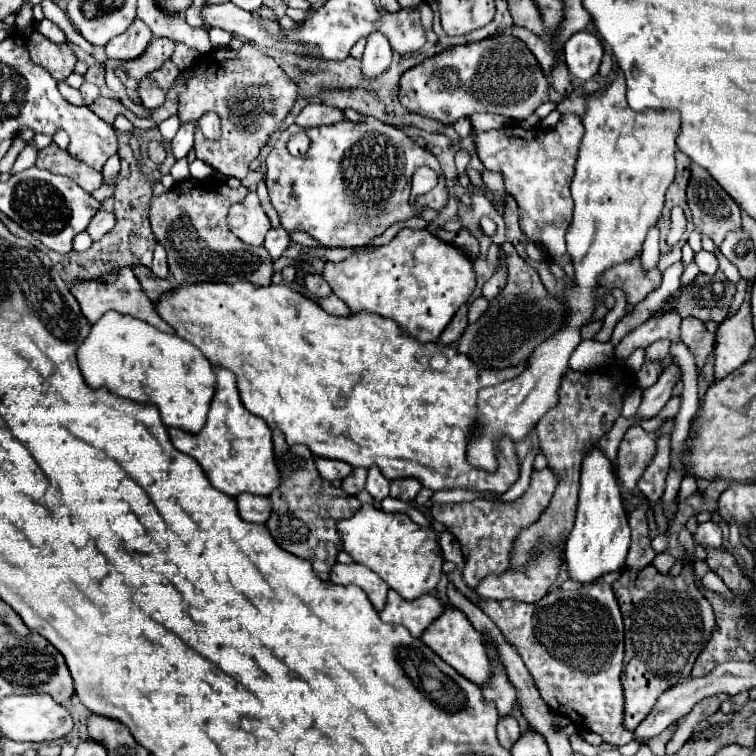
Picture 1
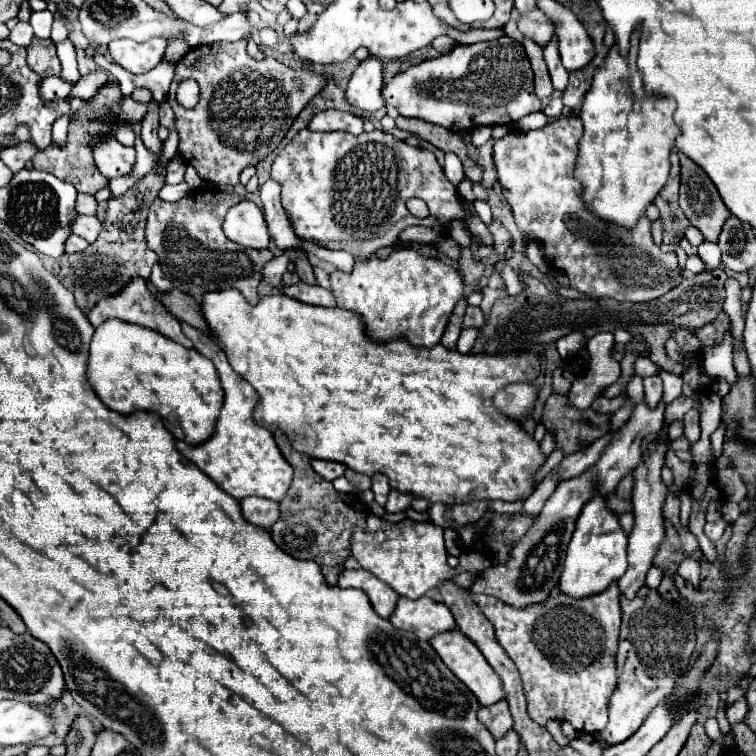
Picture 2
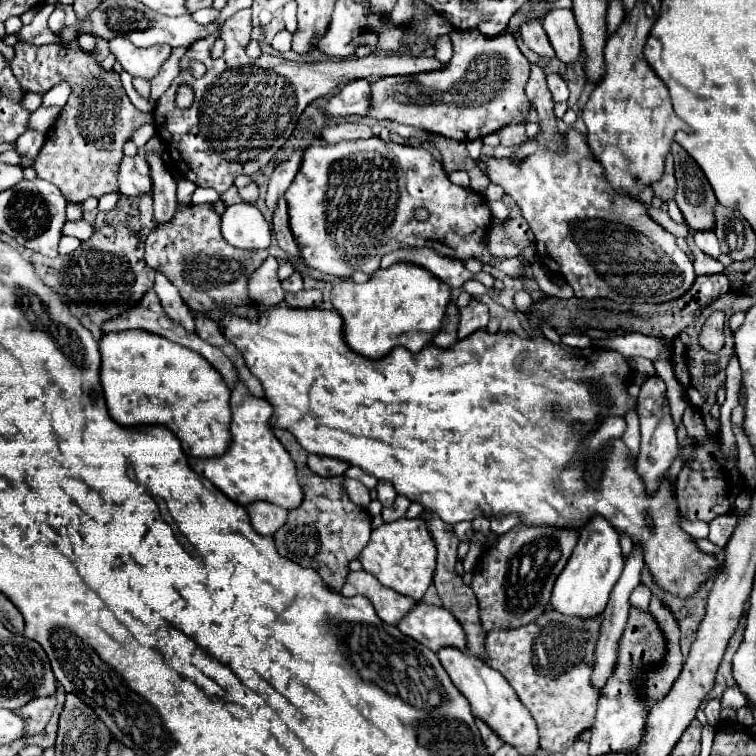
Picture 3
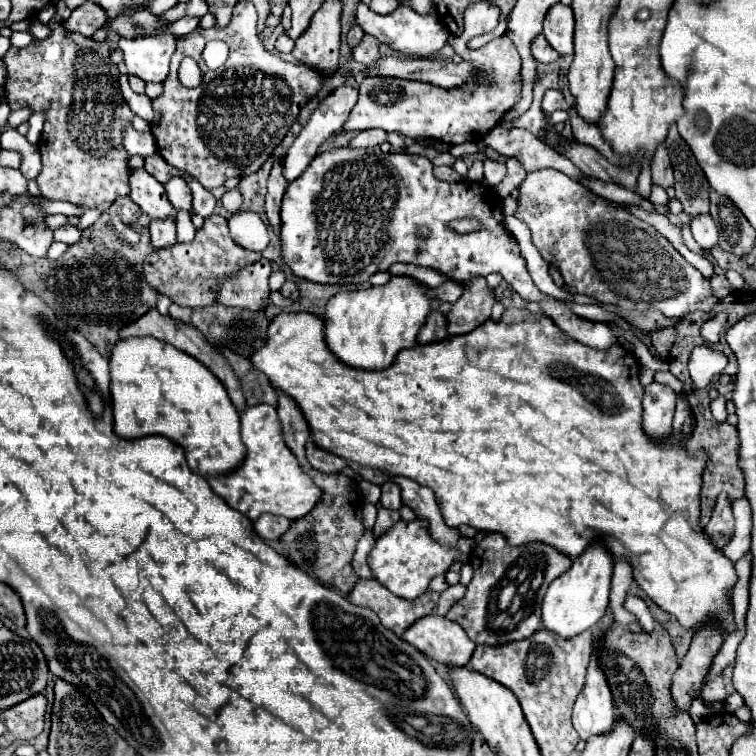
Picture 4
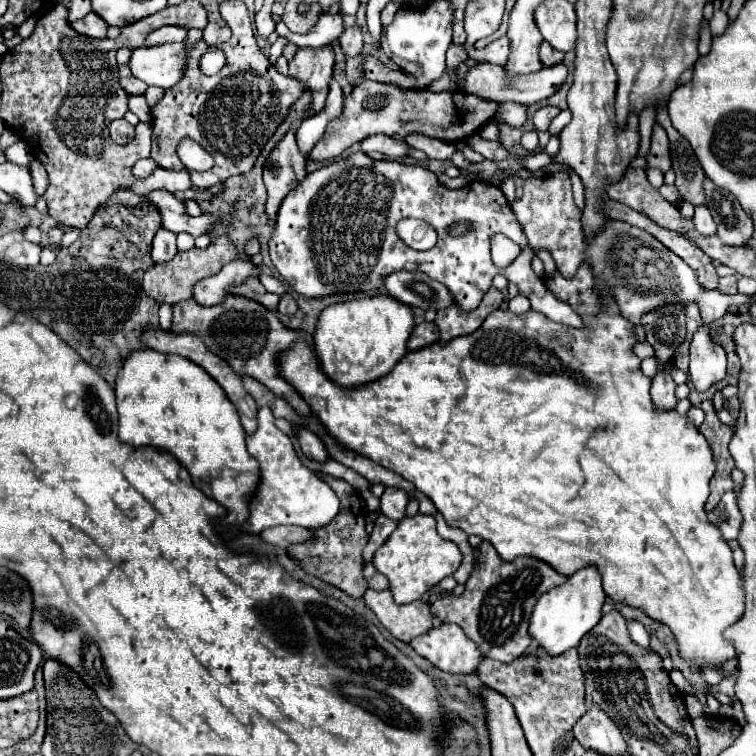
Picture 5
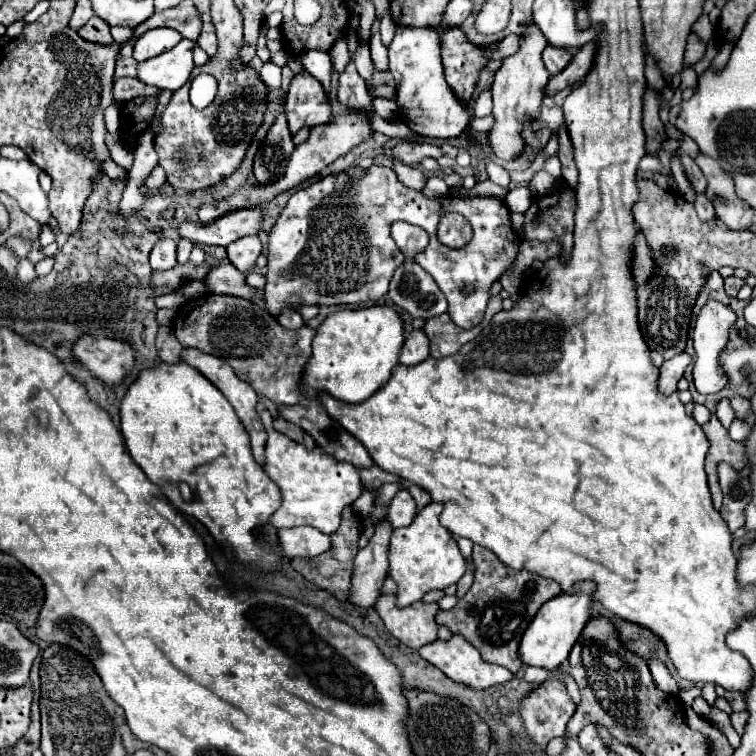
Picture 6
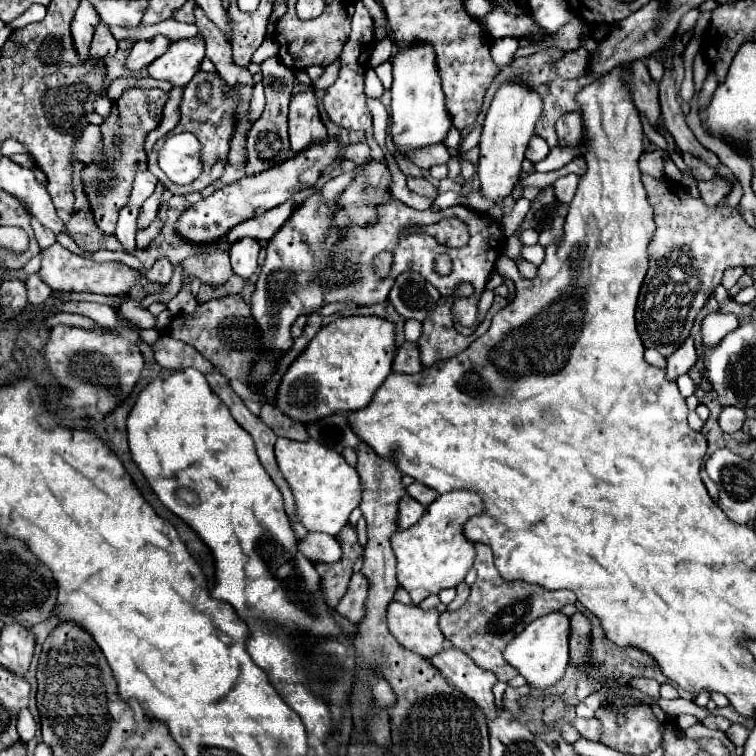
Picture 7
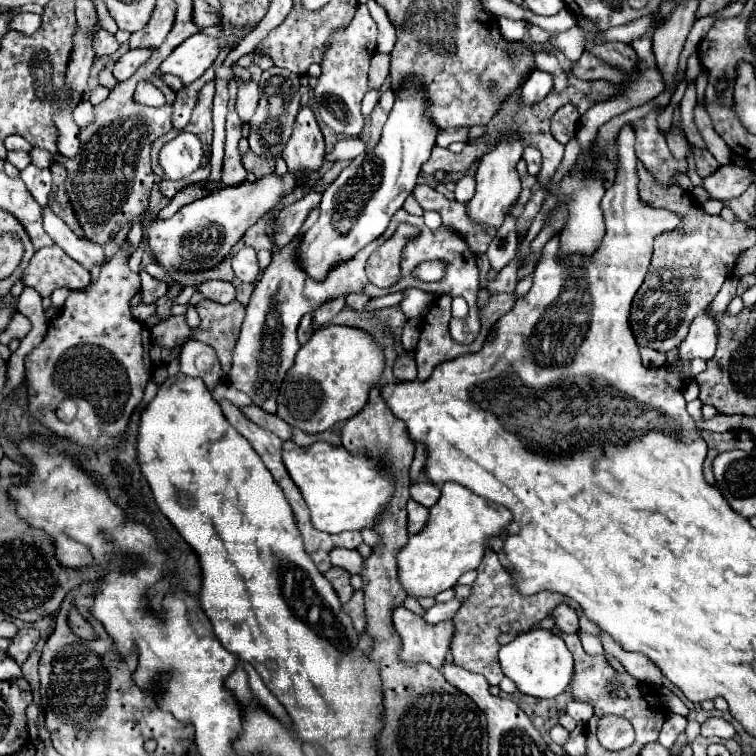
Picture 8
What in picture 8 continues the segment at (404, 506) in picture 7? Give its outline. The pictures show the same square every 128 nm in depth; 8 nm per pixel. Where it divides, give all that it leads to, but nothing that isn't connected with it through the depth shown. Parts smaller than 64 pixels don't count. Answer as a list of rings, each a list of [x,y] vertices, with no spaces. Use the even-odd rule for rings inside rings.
[[[408,500],[408,534],[420,532],[426,520],[428,520],[428,508],[424,508],[414,500]]]

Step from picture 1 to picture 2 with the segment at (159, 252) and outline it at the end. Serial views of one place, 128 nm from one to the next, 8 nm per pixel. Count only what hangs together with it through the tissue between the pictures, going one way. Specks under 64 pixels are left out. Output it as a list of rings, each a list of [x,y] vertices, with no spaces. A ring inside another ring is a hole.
[[[154,264],[154,268],[152,268],[152,274],[150,274],[150,282],[160,290],[160,292],[168,292],[170,288],[172,288],[172,284],[170,284],[170,280],[166,280],[166,276],[164,276],[164,272],[162,272],[162,268],[158,266],[158,264]]]

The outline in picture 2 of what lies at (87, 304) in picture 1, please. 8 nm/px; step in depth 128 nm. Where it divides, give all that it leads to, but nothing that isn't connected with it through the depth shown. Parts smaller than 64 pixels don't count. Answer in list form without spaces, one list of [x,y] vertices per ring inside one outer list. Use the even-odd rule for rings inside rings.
[[[132,280],[132,284],[126,284],[116,296],[106,296],[104,300],[100,300],[96,304],[96,308],[92,308],[92,312],[88,312],[88,320],[92,326],[100,326],[106,318],[120,318],[120,320],[126,320],[132,324],[140,324],[144,328],[150,328],[150,330],[164,334],[166,338],[170,338],[186,348],[192,348],[192,342],[184,336],[184,332],[180,328],[180,322],[148,292],[146,280]]]

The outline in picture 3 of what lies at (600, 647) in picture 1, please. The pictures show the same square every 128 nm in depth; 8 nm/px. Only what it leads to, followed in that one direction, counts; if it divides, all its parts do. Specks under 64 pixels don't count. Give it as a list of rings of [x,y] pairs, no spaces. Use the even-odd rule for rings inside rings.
[[[604,614],[594,616],[592,620],[580,620],[576,616],[558,616],[562,618],[562,622],[558,624],[554,620],[544,626],[540,626],[538,622],[532,622],[532,624],[526,624],[524,628],[490,632],[490,636],[486,638],[486,658],[484,658],[486,664],[502,672],[504,678],[510,682],[510,686],[516,690],[520,702],[528,708],[528,712],[536,720],[538,734],[540,734],[540,748],[546,752],[566,750],[580,736],[580,732],[590,730],[596,720],[596,704],[598,704],[600,692],[592,688],[590,676],[592,676],[592,660],[596,660],[596,636],[600,634],[600,620],[604,620],[602,616]],[[548,652],[556,652],[556,656],[560,658],[552,660]],[[552,662],[554,662],[554,668],[548,670],[548,674],[544,674],[546,668],[552,666]]]

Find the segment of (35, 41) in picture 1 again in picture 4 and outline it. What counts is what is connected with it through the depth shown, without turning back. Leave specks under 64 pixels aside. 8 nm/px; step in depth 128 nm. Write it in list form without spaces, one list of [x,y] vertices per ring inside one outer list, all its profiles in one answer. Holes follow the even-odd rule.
[[[56,14],[50,22],[54,30],[52,36],[38,40],[26,48],[10,48],[4,56],[8,68],[6,82],[6,100],[12,110],[22,106],[32,106],[34,112],[44,110],[46,122],[40,138],[40,154],[42,154],[42,174],[38,174],[36,182],[40,192],[48,200],[66,200],[74,204],[82,204],[86,208],[100,208],[102,212],[118,196],[128,196],[128,152],[124,150],[124,126],[134,120],[134,112],[122,98],[118,76],[94,76],[94,70],[110,68],[110,48],[108,42],[94,42],[92,38],[84,38],[80,34],[68,34],[62,28],[62,20]]]

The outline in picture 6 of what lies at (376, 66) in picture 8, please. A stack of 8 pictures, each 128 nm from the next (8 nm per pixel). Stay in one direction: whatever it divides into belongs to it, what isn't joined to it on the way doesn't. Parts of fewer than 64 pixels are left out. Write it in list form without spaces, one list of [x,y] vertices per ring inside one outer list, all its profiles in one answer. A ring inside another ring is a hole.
[[[386,12],[384,16],[382,16],[382,24],[380,24],[380,34],[382,34],[382,42],[388,46],[390,44],[390,40],[394,38],[394,28],[396,28],[396,24],[392,22],[392,16],[390,16],[390,12]]]

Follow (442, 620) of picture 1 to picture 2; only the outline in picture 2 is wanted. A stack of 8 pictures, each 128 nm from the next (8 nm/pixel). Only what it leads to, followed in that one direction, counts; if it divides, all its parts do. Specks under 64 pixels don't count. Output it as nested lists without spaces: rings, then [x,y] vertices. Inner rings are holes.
[[[448,630],[448,632],[440,632],[436,634],[430,644],[432,648],[438,652],[438,656],[442,658],[442,662],[476,694],[478,702],[480,704],[494,704],[498,700],[504,698],[504,690],[502,690],[502,684],[500,684],[500,678],[498,674],[490,668],[490,664],[484,660],[484,654],[470,644],[470,640],[466,640],[468,636],[464,636],[460,630]]]

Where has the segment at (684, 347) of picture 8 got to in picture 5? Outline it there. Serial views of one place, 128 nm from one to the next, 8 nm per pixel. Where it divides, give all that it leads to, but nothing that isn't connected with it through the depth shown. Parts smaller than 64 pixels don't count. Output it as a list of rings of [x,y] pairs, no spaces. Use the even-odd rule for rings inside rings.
[[[656,374],[656,378],[652,380],[652,404],[656,410],[674,410],[676,406],[676,396],[674,396],[674,380],[666,374]]]

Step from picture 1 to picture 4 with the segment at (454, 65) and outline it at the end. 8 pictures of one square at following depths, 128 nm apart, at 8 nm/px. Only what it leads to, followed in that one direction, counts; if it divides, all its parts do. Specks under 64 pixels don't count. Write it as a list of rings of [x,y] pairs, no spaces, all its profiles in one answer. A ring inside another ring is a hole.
[[[488,2],[470,4],[464,12],[464,32],[460,36],[450,36],[448,44],[460,54],[464,60],[476,64],[476,68],[484,68],[488,76],[492,76],[492,88],[476,88],[476,84],[464,84],[464,88],[436,88],[428,82],[416,80],[400,80],[400,78],[364,78],[358,86],[360,98],[346,120],[346,130],[366,130],[366,128],[382,128],[386,132],[402,132],[408,138],[436,138],[446,144],[462,144],[472,142],[476,138],[486,136],[502,116],[520,100],[520,54],[516,46],[508,38],[496,38],[490,44],[470,50],[468,40],[478,36],[478,10],[496,10],[496,6]]]

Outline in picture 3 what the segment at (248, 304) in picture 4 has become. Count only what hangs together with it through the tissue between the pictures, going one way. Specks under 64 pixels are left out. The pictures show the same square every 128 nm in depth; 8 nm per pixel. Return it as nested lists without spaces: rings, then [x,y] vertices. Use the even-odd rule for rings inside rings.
[[[268,256],[264,264],[250,276],[248,294],[252,304],[268,308],[284,300],[284,290],[278,280],[278,260],[274,256]]]

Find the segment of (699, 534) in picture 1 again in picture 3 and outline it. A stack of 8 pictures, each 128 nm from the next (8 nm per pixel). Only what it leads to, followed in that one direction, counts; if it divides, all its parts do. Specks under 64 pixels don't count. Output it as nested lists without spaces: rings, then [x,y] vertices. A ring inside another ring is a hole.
[[[722,514],[722,516],[716,516],[712,522],[710,522],[710,534],[708,534],[708,540],[718,544],[720,548],[724,548],[724,544],[728,542],[728,538],[732,536],[732,530],[736,526],[736,516],[734,514]]]

